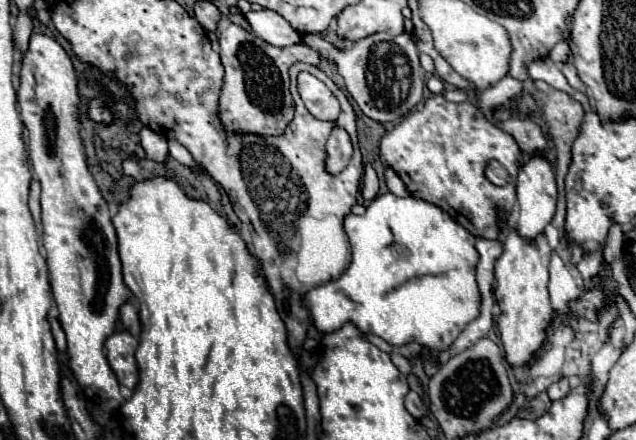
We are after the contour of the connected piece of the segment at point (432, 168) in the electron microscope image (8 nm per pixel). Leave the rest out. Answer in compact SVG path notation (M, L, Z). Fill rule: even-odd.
M443 95L429 97L423 109L407 115L381 137L379 155L381 163L401 177L413 197L441 207L475 237L499 239L497 211L509 215L513 209L515 181L523 165L523 153L515 139L487 119L477 105L451 103ZM493 159L509 171L513 185L497 187L485 177L485 169Z

